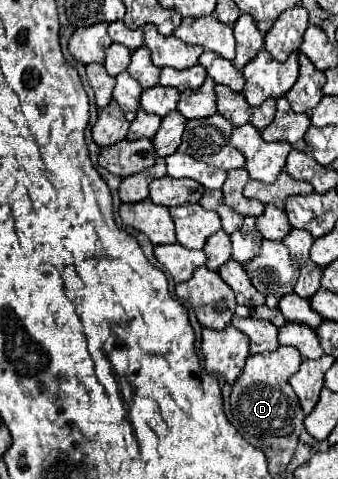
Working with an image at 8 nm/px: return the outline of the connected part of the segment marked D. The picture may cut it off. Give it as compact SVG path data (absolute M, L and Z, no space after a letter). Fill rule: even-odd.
M277 347L271 353L263 355L249 355L245 369L241 377L235 381L233 391L231 391L231 423L241 431L249 433L245 439L255 447L257 443L251 441L251 437L257 435L287 435L293 433L299 425L303 425L305 413L299 405L299 399L295 391L289 385L289 377L299 369L301 365L301 355L295 347Z

